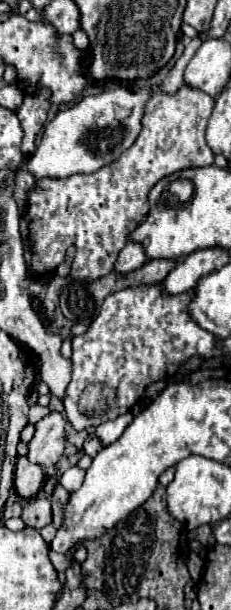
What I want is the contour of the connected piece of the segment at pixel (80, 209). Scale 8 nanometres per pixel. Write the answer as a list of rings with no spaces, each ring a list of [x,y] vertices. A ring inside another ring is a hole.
[[[182,86],[176,94],[156,92],[146,106],[140,136],[116,162],[94,174],[38,178],[36,186],[28,192],[28,206],[20,218],[28,272],[42,276],[55,271],[66,256],[68,246],[74,244],[76,258],[70,270],[72,278],[98,280],[110,274],[128,234],[148,214],[148,192],[152,186],[178,170],[214,164],[214,154],[204,140],[212,108],[214,98],[196,88]]]

